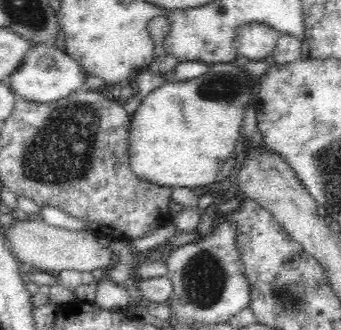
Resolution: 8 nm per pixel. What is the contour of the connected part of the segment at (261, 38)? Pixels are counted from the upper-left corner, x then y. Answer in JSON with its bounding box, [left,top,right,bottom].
[233,23,280,61]

